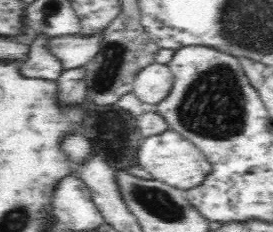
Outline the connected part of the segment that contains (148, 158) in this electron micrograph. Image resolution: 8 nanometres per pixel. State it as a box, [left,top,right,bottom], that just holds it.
[136,128,211,191]

